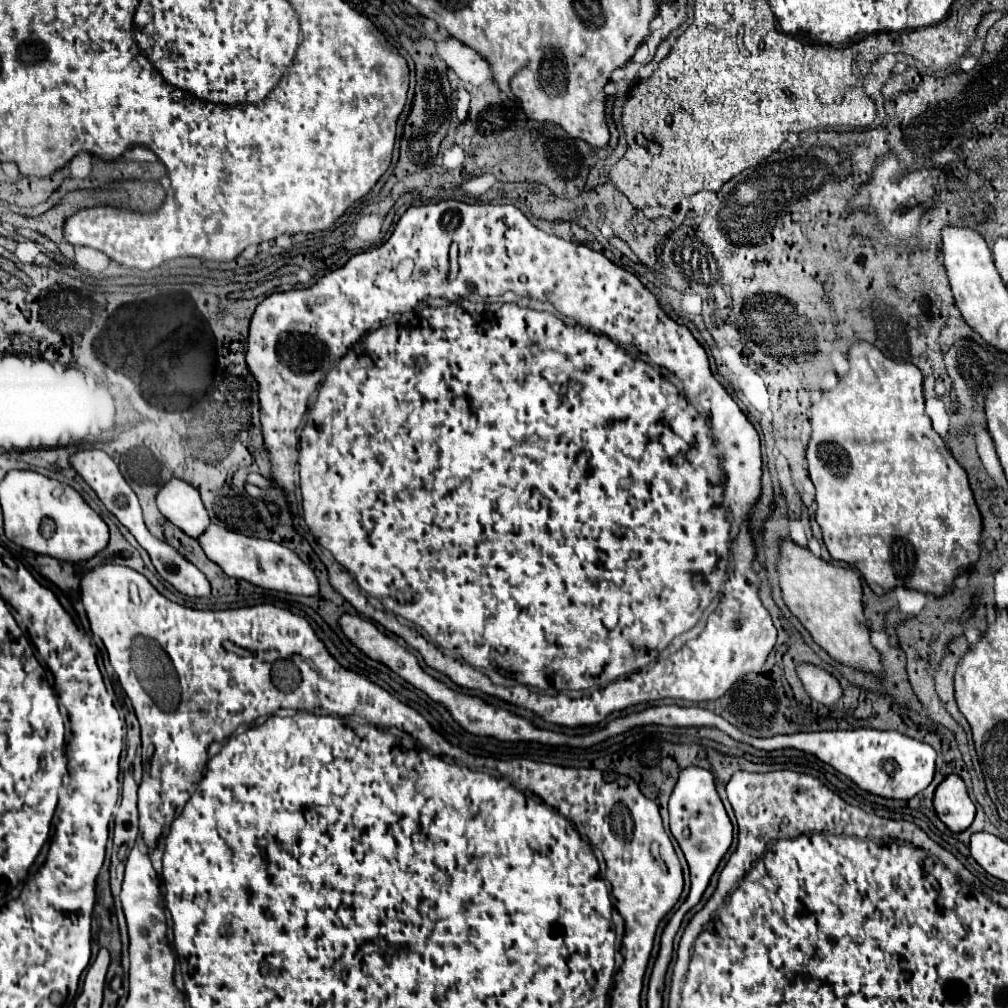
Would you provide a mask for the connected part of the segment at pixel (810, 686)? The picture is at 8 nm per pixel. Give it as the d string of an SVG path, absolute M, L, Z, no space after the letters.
M800 664L796 668L797 675L804 685L806 694L824 706L832 706L838 700L842 700L844 690L840 682L824 668L814 666L814 664Z

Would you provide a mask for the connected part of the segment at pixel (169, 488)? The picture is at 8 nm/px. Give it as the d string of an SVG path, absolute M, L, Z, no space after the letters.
M172 478L166 482L158 492L156 502L160 512L192 538L202 536L212 524L198 490L184 480Z

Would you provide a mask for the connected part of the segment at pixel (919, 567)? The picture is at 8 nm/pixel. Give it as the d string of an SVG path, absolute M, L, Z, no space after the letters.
M858 340L850 346L848 362L850 362L850 370L838 378L838 386L834 390L822 392L820 400L814 402L810 408L810 412L812 412L812 416L810 416L812 436L810 436L806 450L812 450L812 452L806 452L806 460L808 460L810 478L816 486L816 522L822 528L824 544L826 544L826 548L834 560L840 560L840 562L854 566L862 574L866 584L878 596L886 594L894 586L906 586L912 590L922 590L922 592L934 594L934 596L942 596L952 586L958 570L970 568L980 556L982 518L980 518L980 512L976 508L976 502L974 502L974 496L972 496L972 490L968 484L968 476L962 470L962 466L954 460L954 456L950 454L950 450L946 448L946 444L938 436L938 432L932 428L932 422L924 412L922 374L914 364L894 362L888 356L884 356L876 346L872 346L870 342L864 342L864 340Z

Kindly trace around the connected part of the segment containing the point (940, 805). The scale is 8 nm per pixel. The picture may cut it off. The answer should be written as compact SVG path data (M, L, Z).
M950 774L936 788L934 806L936 806L936 812L938 812L940 820L952 832L966 830L976 816L976 806L968 796L968 790L966 790L962 778L956 776L956 774Z

